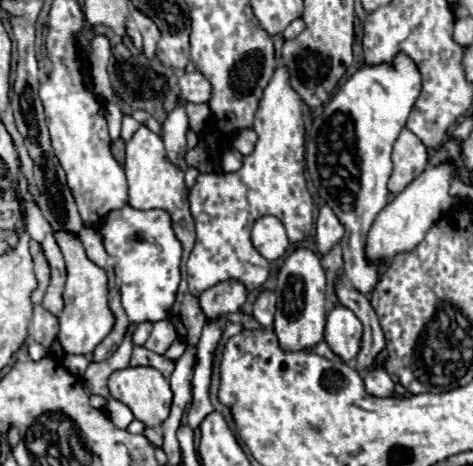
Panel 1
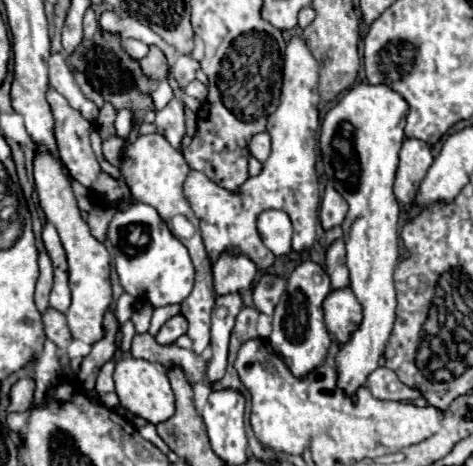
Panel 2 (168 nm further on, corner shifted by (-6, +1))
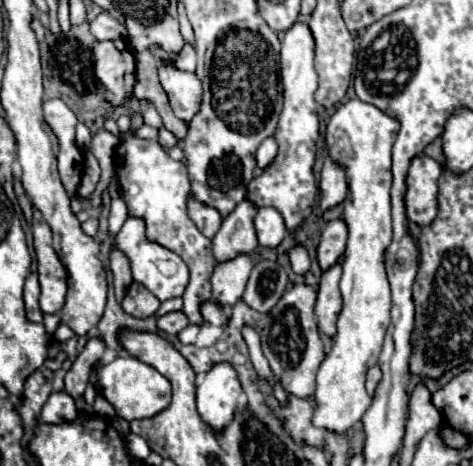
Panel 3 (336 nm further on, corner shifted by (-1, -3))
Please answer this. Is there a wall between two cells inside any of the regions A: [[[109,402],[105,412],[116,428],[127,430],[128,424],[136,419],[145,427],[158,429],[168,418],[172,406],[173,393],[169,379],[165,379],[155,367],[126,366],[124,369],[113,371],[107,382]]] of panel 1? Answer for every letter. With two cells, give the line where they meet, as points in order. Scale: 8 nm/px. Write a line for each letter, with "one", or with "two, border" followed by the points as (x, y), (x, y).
A: two, border (110, 397), (123, 402), (135, 418)

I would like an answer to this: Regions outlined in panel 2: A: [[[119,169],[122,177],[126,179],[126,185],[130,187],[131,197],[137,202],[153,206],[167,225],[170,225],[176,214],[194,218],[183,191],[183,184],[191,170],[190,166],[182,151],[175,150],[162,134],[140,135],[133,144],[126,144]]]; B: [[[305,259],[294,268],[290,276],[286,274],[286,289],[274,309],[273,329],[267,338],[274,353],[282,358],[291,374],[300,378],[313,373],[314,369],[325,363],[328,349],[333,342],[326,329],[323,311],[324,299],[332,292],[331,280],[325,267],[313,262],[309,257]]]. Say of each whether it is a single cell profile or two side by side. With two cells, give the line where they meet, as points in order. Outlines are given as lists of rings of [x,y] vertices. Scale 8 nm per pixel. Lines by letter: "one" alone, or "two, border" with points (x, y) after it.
A: one
B: one

